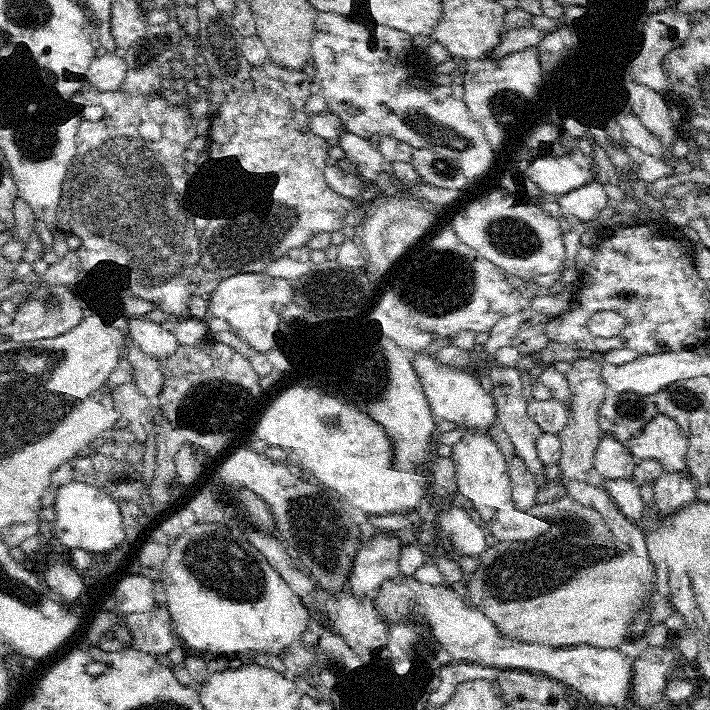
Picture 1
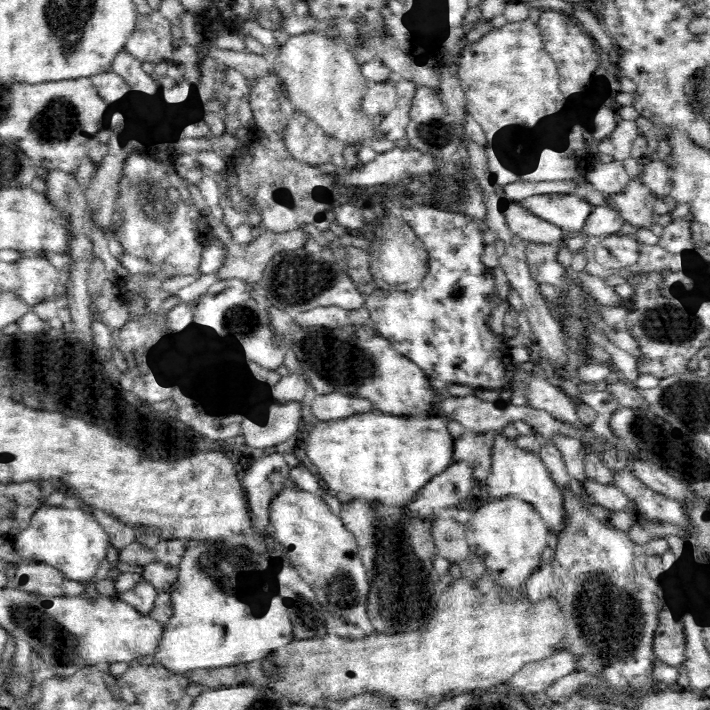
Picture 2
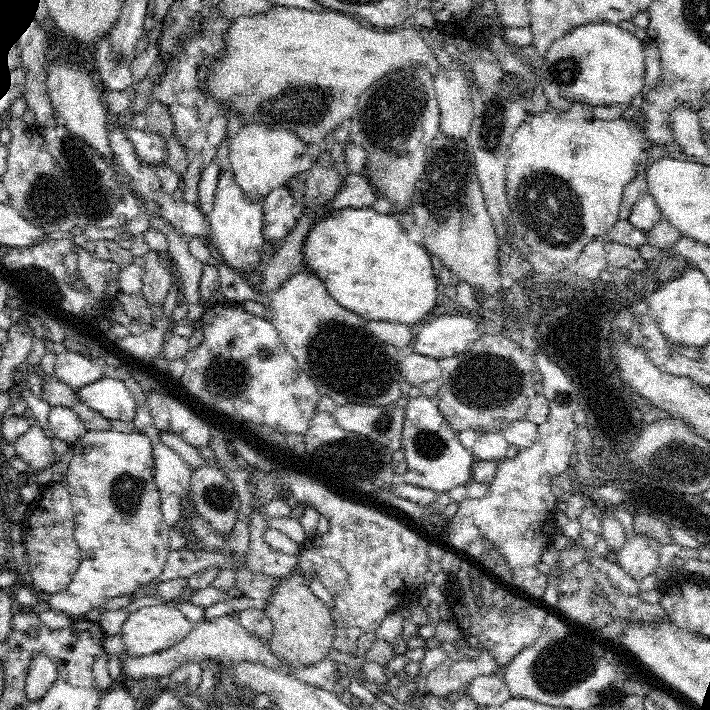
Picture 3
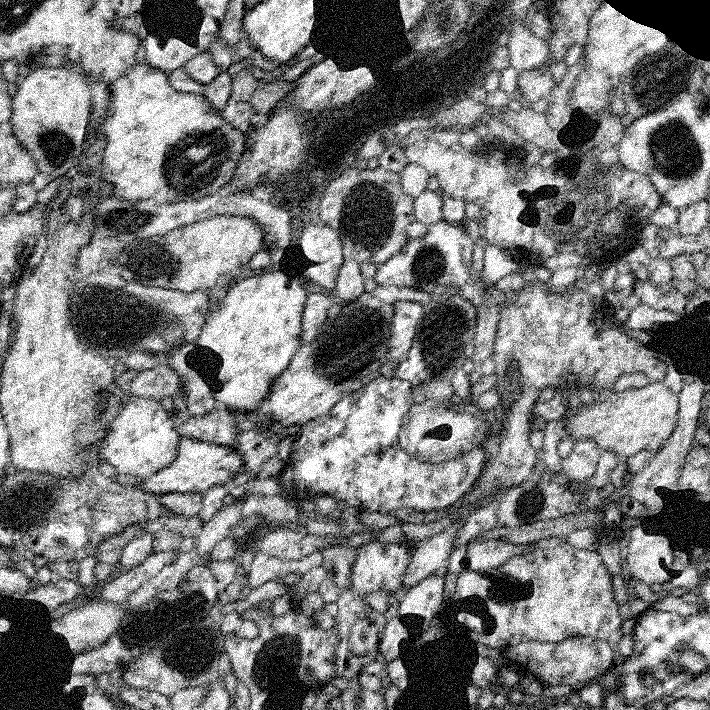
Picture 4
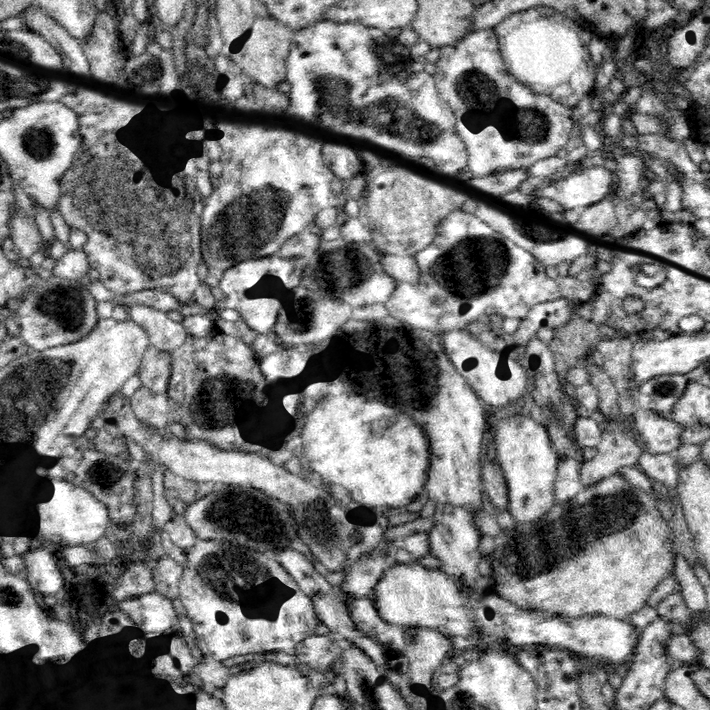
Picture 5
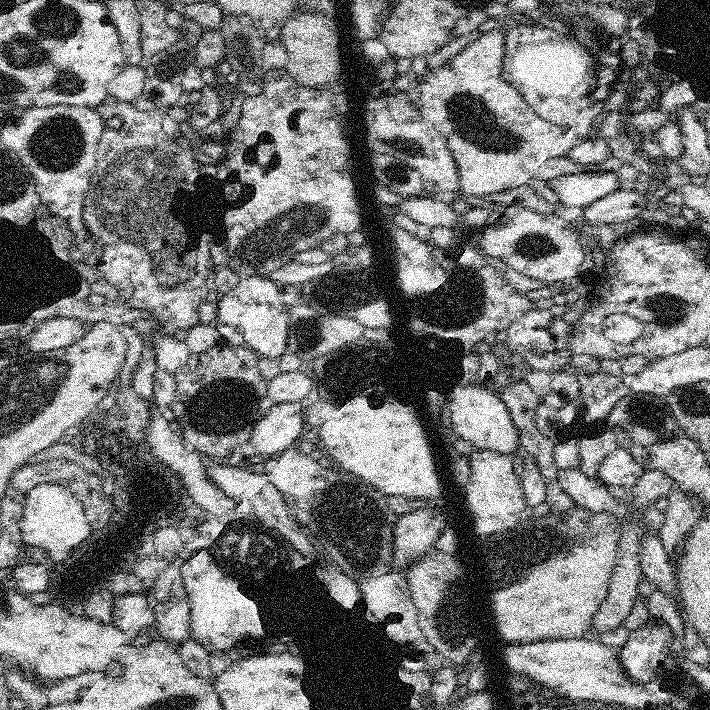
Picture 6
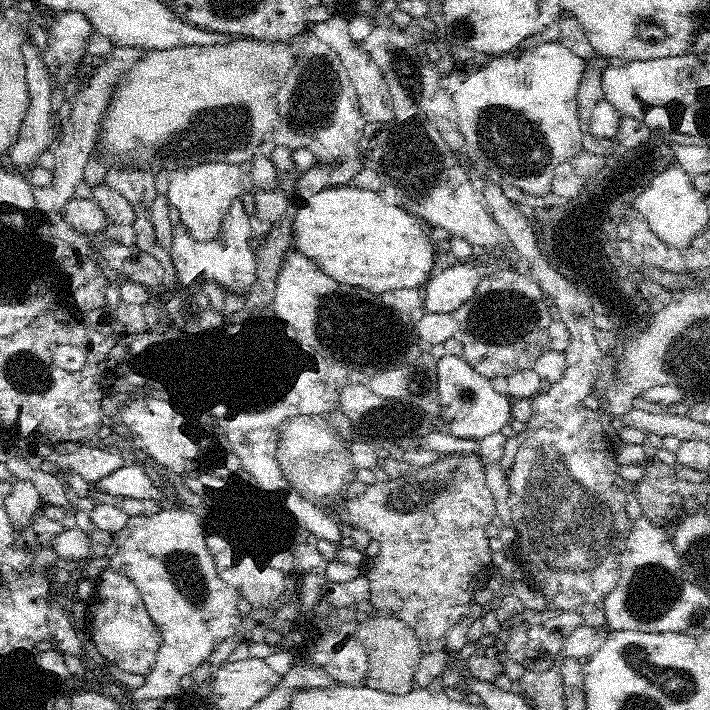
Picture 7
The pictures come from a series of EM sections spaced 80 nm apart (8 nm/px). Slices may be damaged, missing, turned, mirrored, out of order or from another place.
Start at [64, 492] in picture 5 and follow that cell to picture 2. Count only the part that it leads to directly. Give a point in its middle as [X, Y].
[71, 540]

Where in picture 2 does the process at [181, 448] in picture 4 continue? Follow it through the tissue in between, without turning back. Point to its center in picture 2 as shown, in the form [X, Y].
[515, 472]

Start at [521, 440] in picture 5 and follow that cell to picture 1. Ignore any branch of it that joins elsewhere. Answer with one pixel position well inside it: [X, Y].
[484, 493]

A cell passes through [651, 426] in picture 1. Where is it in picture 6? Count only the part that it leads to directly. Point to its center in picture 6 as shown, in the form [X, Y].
[681, 458]

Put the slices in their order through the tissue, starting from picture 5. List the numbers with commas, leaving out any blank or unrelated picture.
5, 1, 6, 7, 3, 4, 2

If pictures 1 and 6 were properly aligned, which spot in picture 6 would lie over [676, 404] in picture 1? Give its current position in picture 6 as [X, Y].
[693, 407]

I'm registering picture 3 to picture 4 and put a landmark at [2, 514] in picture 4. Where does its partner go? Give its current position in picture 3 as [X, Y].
[199, 7]

